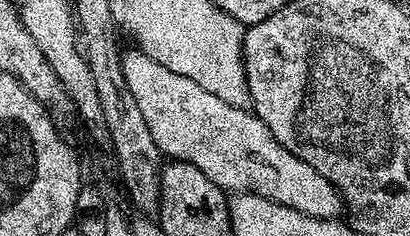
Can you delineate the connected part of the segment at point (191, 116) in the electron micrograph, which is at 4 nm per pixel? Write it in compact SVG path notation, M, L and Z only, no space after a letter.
M126 50L121 59L124 80L162 156L200 168L222 190L259 194L276 204L296 208L306 217L338 218L343 213L344 203L337 188L324 180L312 164L304 164L300 156L292 156L268 132L268 124L257 118L253 109L233 106L220 100L220 96L212 96L196 80L188 80L188 76L164 68L164 64L156 64L143 50Z

